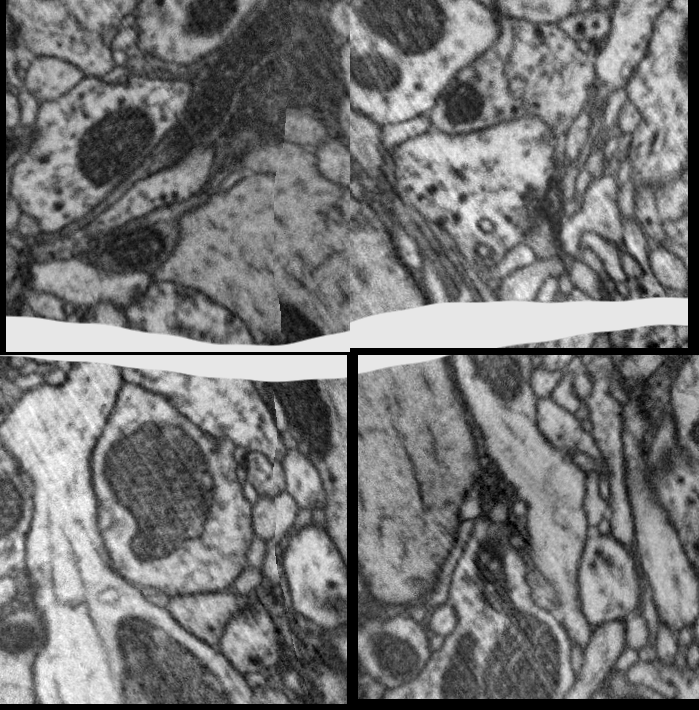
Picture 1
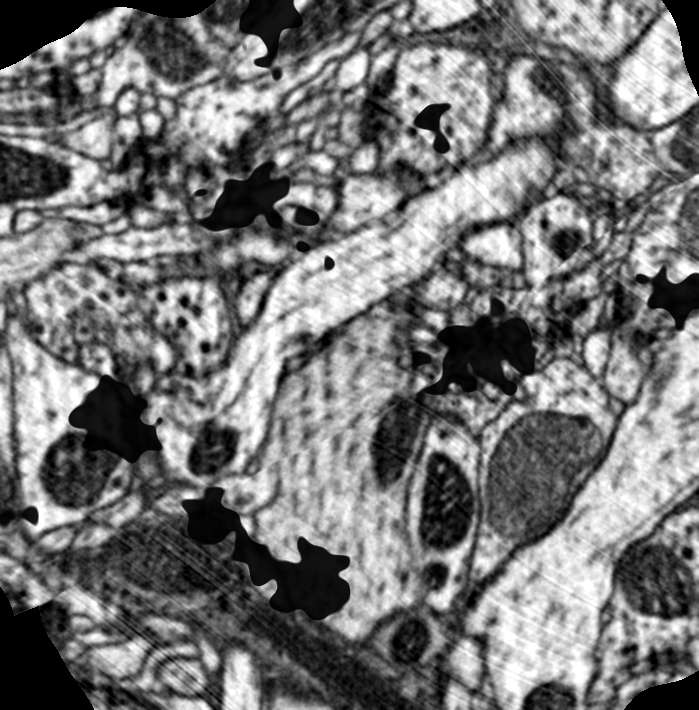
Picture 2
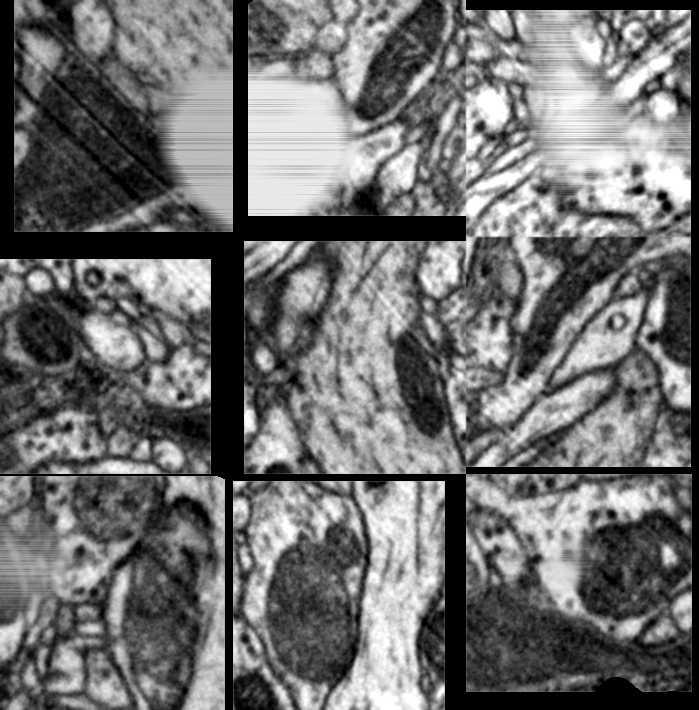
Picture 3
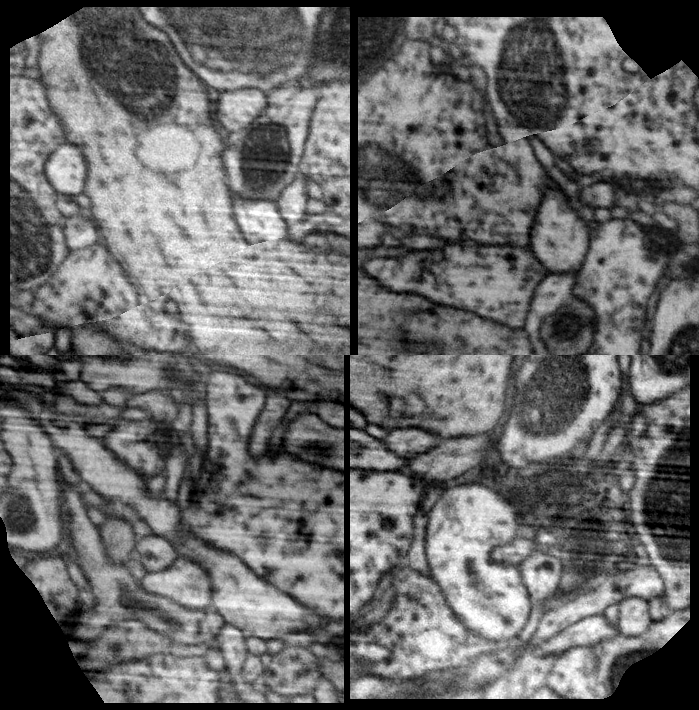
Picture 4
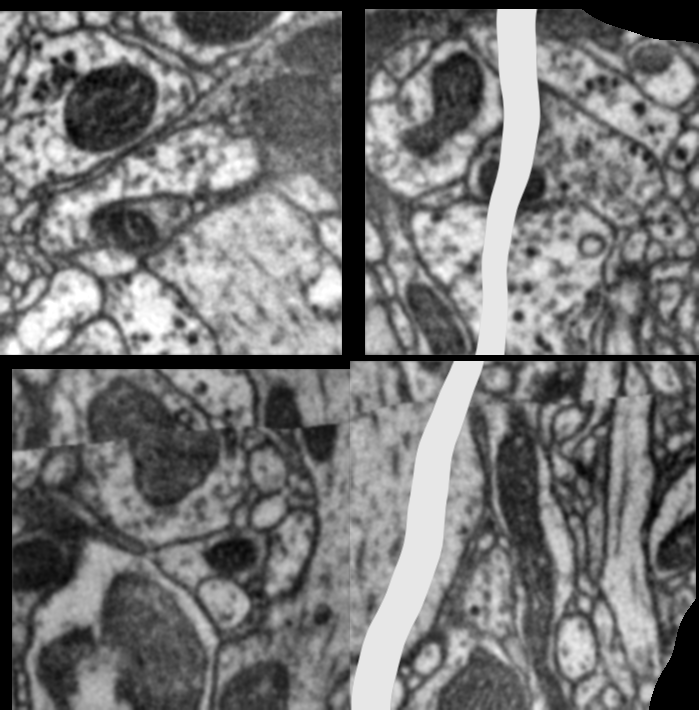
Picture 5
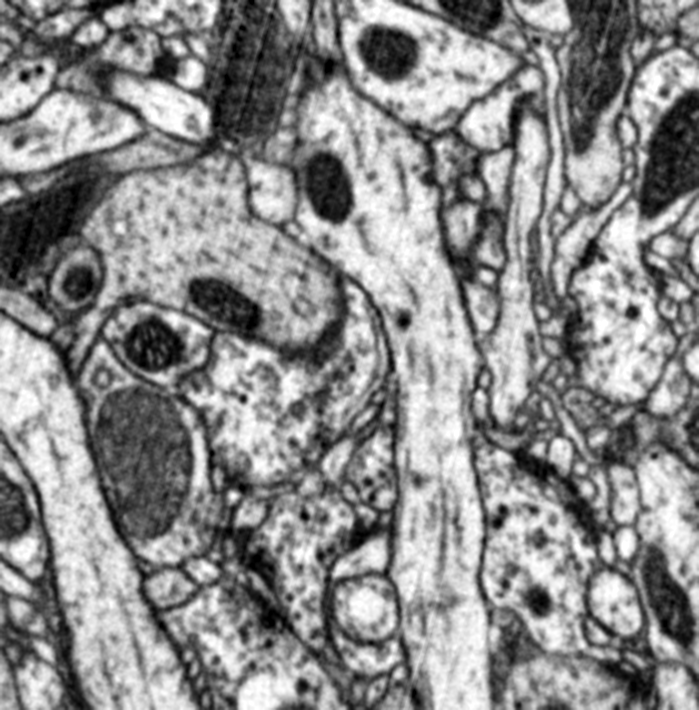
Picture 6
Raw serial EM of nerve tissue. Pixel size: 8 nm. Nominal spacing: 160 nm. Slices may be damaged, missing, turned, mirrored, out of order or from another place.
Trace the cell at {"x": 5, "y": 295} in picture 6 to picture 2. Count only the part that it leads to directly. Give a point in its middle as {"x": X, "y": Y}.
{"x": 466, "y": 657}

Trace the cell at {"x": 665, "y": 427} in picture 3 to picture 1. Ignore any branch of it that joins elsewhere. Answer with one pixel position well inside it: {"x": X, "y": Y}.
{"x": 304, "y": 483}

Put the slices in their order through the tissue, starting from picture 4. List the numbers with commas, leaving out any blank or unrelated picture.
4, 5, 1, 3, 2, 6

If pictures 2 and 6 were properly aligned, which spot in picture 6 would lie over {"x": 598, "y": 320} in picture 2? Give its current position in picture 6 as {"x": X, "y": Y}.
{"x": 257, "y": 594}

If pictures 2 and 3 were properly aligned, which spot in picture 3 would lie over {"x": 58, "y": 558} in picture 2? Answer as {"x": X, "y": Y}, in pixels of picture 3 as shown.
{"x": 679, "y": 668}

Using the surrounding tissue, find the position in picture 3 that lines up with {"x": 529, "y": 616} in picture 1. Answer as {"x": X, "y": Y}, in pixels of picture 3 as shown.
{"x": 532, "y": 259}

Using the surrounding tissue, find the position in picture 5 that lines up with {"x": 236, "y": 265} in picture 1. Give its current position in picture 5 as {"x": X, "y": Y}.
{"x": 204, "y": 267}

